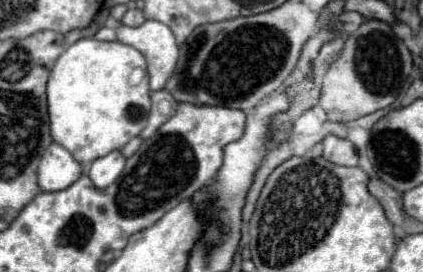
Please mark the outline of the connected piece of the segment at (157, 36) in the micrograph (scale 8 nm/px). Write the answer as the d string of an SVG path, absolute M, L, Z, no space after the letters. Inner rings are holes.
M145 21L139 27L121 25L117 29L117 39L141 51L147 59L151 91L163 89L167 79L173 75L179 59L179 47L169 27L165 27L161 21Z

